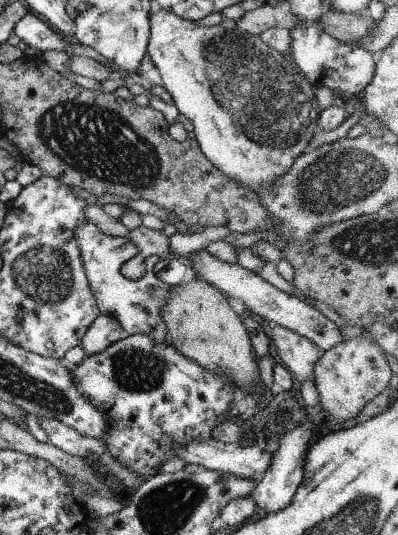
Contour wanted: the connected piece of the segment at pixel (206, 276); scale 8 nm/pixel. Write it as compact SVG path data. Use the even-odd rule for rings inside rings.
M205 249L192 252L190 255L191 260L189 263L186 261L186 257L183 257L182 261L185 262L186 267L194 271L196 277L203 279L206 283L213 285L220 291L224 291L226 295L240 299L244 307L250 313L258 315L258 319L261 319L261 321L290 329L290 331L309 339L323 352L329 350L332 346L338 345L343 340L346 332L338 328L322 313L295 296L278 290L278 288L260 278L258 274L242 268L236 262L233 264L223 262L221 259L210 255Z

